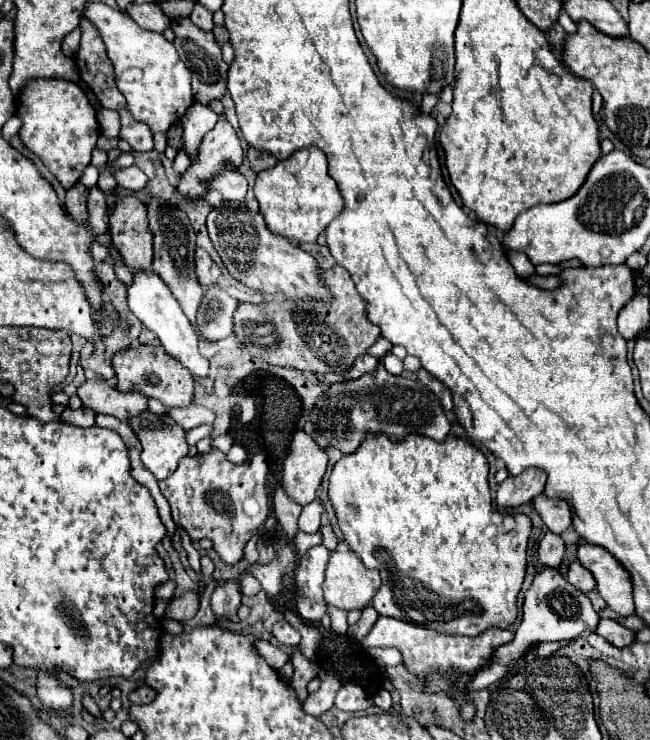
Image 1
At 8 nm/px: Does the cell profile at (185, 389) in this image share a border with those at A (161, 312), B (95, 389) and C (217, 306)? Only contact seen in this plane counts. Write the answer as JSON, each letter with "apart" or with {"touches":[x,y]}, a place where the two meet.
{"A":{"touches":[178,360]},"B":{"touches":[132,391]},"C":"apart"}

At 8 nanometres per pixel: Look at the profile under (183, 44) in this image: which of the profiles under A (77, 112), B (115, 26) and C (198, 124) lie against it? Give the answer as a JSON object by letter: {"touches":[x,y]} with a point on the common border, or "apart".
{"A":"apart","B":{"touches":[187,67]},"C":{"touches":[201,102]}}

